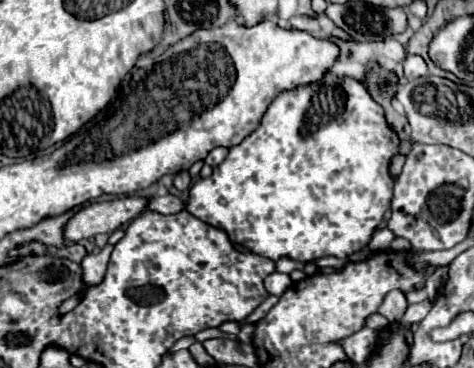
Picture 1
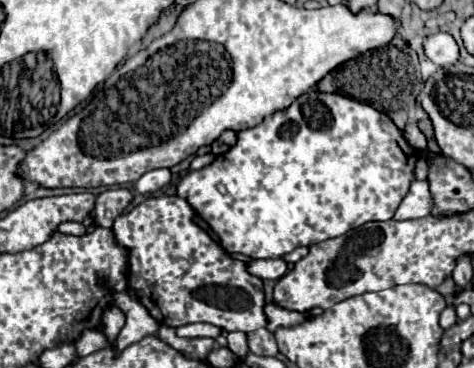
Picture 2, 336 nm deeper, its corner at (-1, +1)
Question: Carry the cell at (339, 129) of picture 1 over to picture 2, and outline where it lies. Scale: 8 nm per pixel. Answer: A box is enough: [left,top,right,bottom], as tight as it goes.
[177,89,419,259]

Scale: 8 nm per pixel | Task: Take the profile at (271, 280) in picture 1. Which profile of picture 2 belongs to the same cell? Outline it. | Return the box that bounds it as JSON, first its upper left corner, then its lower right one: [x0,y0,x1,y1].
[247,259,287,279]

